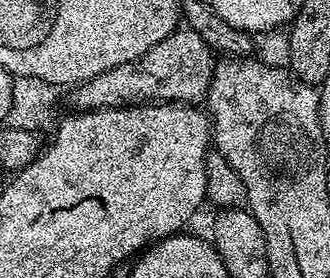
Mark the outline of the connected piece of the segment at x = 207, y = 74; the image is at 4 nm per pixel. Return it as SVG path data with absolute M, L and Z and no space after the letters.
M193 29L186 30L173 31L164 41L152 45L148 53L132 63L136 85L144 89L144 100L169 101L183 105L194 105L205 100L206 90L214 76L215 52L204 41L202 34Z

